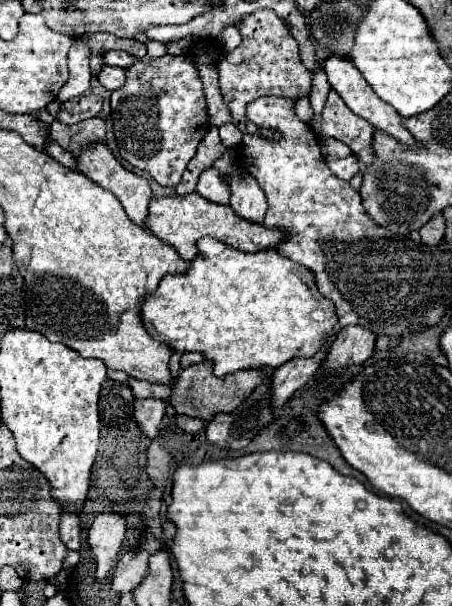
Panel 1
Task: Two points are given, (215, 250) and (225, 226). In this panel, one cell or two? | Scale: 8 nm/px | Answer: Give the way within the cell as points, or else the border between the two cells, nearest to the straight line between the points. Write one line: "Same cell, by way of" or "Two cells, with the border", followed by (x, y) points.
Two cells, with the border (199, 239), (205, 236), (213, 237), (225, 243), (228, 247), (237, 249)

